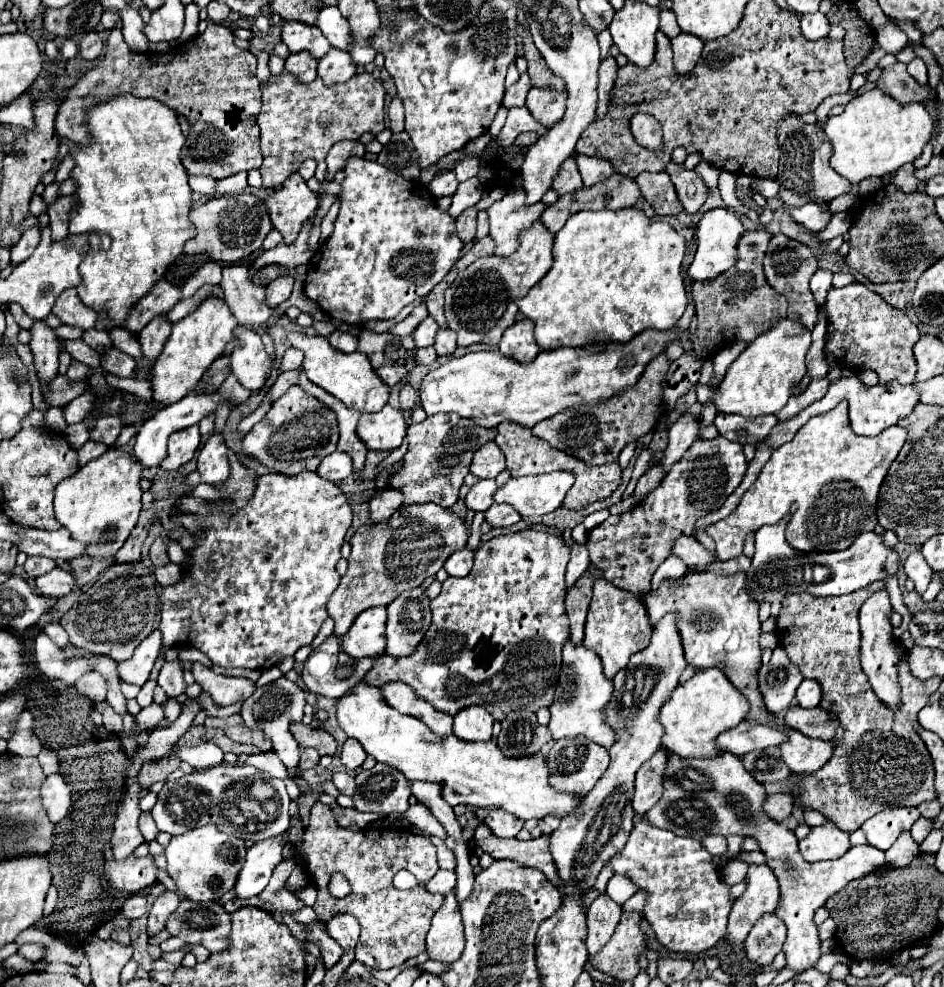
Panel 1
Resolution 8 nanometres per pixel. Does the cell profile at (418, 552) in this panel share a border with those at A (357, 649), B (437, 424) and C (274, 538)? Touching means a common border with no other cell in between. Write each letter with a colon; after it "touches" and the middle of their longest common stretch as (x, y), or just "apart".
A: touches (358, 614)
B: touches (427, 503)
C: touches (330, 597)

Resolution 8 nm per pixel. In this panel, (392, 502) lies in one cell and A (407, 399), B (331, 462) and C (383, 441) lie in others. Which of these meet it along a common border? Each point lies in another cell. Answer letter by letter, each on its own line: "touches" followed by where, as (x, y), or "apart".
A: apart
B: apart
C: apart

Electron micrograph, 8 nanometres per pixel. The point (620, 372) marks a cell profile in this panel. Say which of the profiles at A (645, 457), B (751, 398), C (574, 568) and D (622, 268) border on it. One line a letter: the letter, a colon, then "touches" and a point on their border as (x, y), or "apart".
A: apart
B: apart
C: apart
D: touches (609, 343)

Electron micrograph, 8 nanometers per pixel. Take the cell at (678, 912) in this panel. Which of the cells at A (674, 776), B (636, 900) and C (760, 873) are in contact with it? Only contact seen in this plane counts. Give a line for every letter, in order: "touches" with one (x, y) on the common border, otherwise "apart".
A: touches (670, 830)
B: touches (644, 900)
C: touches (728, 918)

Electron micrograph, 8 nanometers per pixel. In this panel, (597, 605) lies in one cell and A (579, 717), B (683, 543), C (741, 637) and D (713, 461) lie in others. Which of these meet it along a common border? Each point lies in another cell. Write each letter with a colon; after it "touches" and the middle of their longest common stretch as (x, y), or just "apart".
A: touches (600, 660)
B: apart
C: touches (647, 613)
D: touches (621, 589)

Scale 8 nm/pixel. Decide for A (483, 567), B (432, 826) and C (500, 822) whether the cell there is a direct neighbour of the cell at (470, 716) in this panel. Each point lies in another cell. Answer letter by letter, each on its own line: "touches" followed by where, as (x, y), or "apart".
A: touches (476, 706)
B: apart
C: apart

